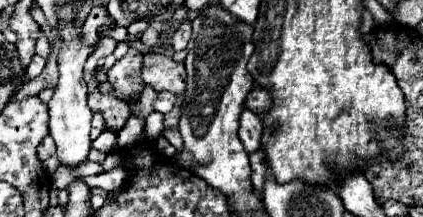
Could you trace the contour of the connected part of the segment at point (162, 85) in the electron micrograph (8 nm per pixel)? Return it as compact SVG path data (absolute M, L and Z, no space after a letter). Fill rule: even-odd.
M145 52L143 54L143 80L155 92L183 94L185 90L185 64L175 62L167 54Z

